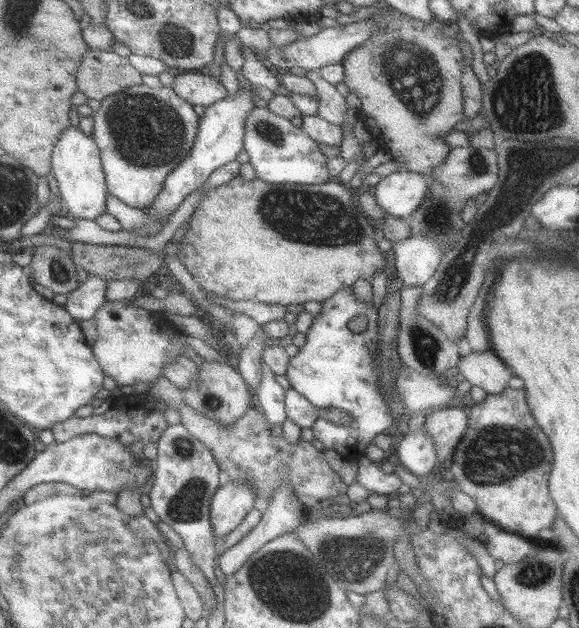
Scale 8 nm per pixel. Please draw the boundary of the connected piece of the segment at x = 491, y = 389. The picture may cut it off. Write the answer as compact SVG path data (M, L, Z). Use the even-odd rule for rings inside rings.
M492 350L488 352L470 352L460 360L459 378L471 385L482 388L488 394L502 394L515 378L514 372Z

